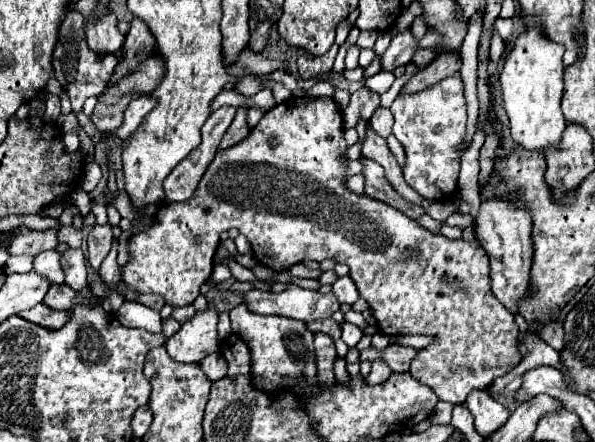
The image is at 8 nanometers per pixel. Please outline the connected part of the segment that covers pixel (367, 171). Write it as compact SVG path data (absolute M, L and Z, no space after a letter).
M361 154L361 162L363 162L361 174L365 176L365 196L385 202L409 218L419 218L425 214L423 208L415 208L415 204L403 202L401 196L397 196L397 192L391 190L391 186L383 180L383 168L379 168L379 164L375 164L373 160L367 160L363 154Z

